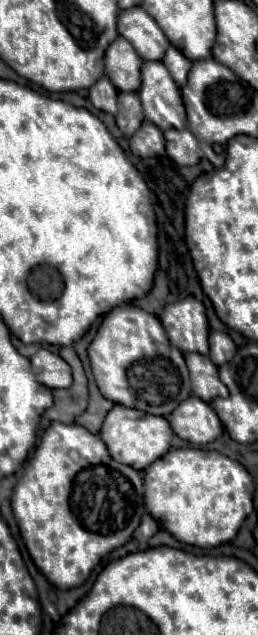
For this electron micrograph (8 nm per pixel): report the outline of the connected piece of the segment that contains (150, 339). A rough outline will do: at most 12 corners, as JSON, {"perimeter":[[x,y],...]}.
{"perimeter":[[114,307],[88,347],[100,393],[168,415],[184,355],[140,307]]}

